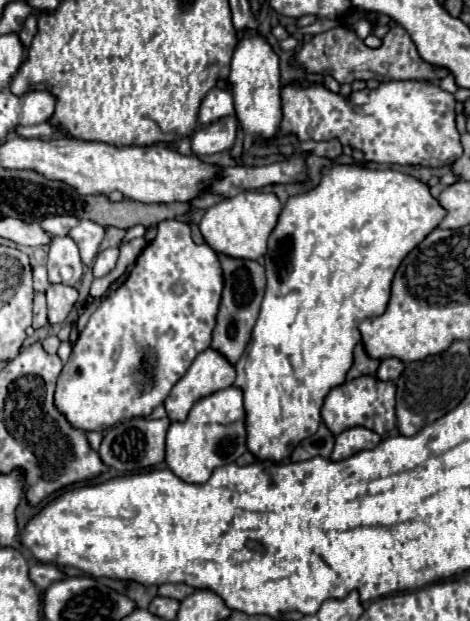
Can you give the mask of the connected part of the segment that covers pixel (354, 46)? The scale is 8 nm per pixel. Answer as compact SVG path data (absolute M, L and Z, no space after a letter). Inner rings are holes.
M400 25L390 27L390 31L382 39L382 45L376 49L368 47L352 29L338 31L338 37L334 35L334 29L330 29L330 31L322 33L320 37L316 35L316 37L312 37L312 41L304 43L300 47L300 51L296 53L296 61L310 73L316 73L316 71L322 73L326 69L326 73L330 73L338 83L352 83L356 79L364 79L364 81L368 81L368 79L378 79L378 81L392 81L392 79L440 81L440 79L444 79L444 75L450 75L448 69L426 63L418 55L416 45L412 43L406 29ZM376 75L382 75L382 77L376 77Z

